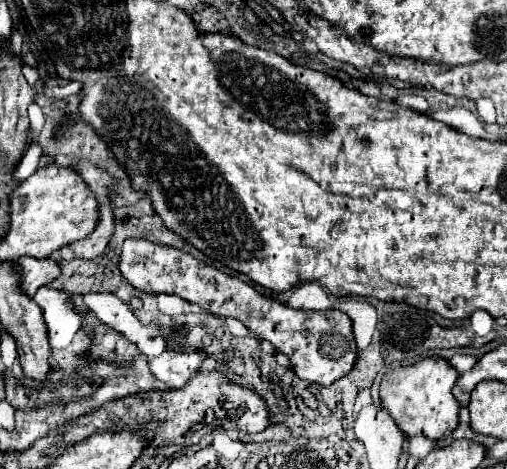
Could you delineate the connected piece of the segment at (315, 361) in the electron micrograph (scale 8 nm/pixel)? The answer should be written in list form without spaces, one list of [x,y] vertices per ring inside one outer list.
[[[127,239],[123,243],[119,269],[121,275],[139,291],[145,291],[149,295],[177,295],[189,303],[197,303],[203,309],[209,309],[213,315],[239,319],[249,327],[251,333],[255,333],[255,337],[271,341],[277,351],[285,353],[293,363],[293,371],[305,381],[331,385],[349,373],[357,361],[351,319],[339,309],[301,311],[285,307],[275,299],[263,297],[245,281],[231,277],[181,249],[151,243],[145,239]]]

